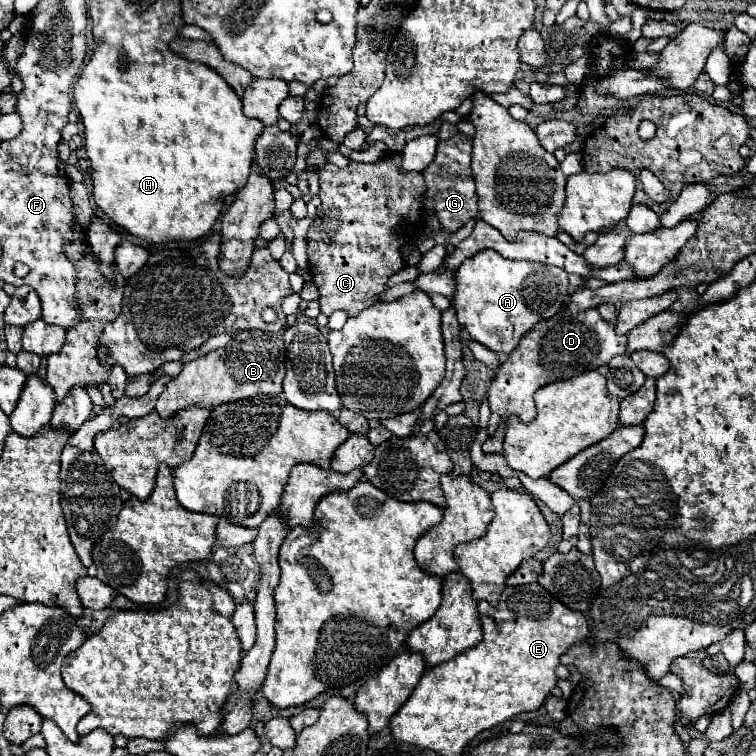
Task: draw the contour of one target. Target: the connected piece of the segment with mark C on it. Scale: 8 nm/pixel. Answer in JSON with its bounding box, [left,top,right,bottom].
[308,153,426,315]

